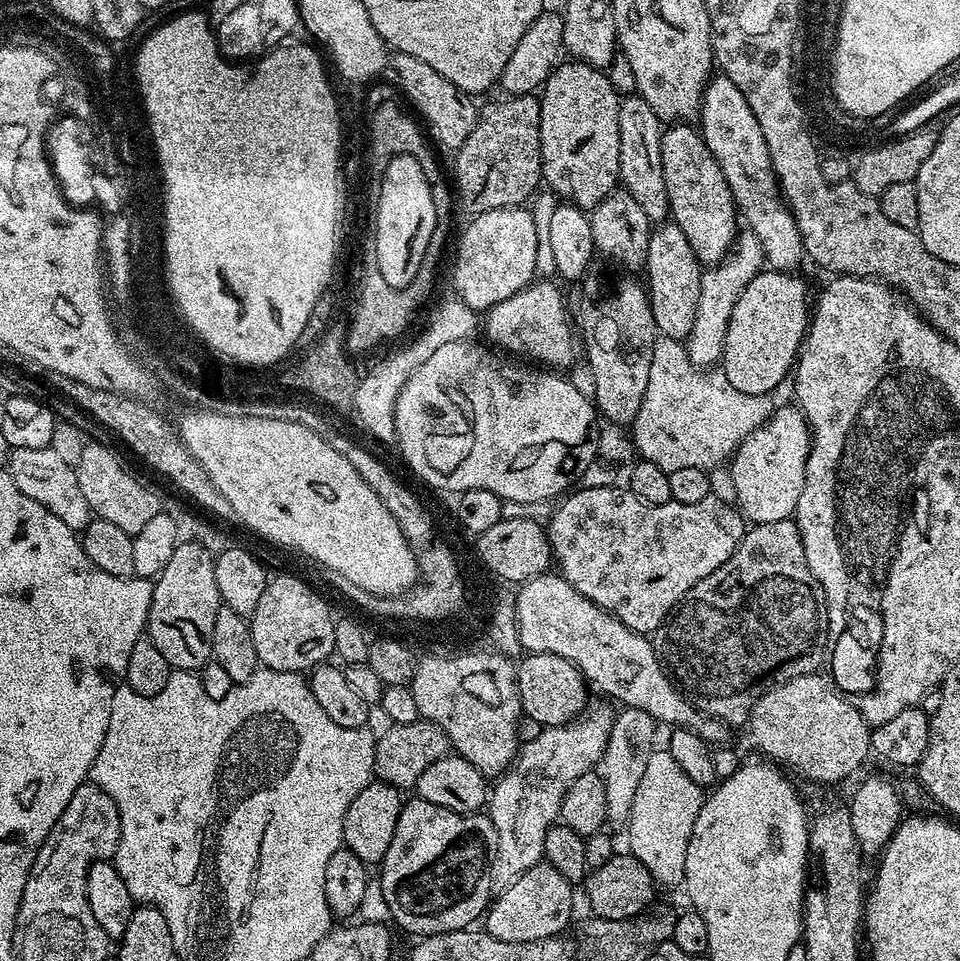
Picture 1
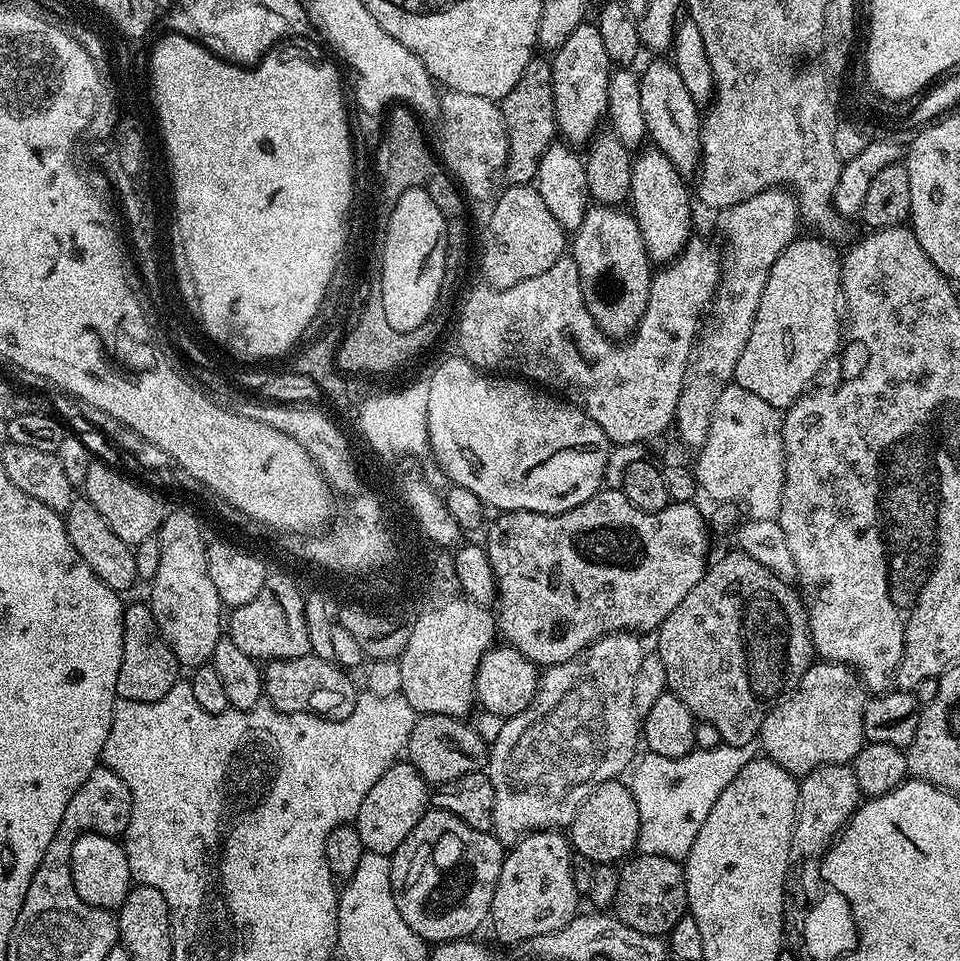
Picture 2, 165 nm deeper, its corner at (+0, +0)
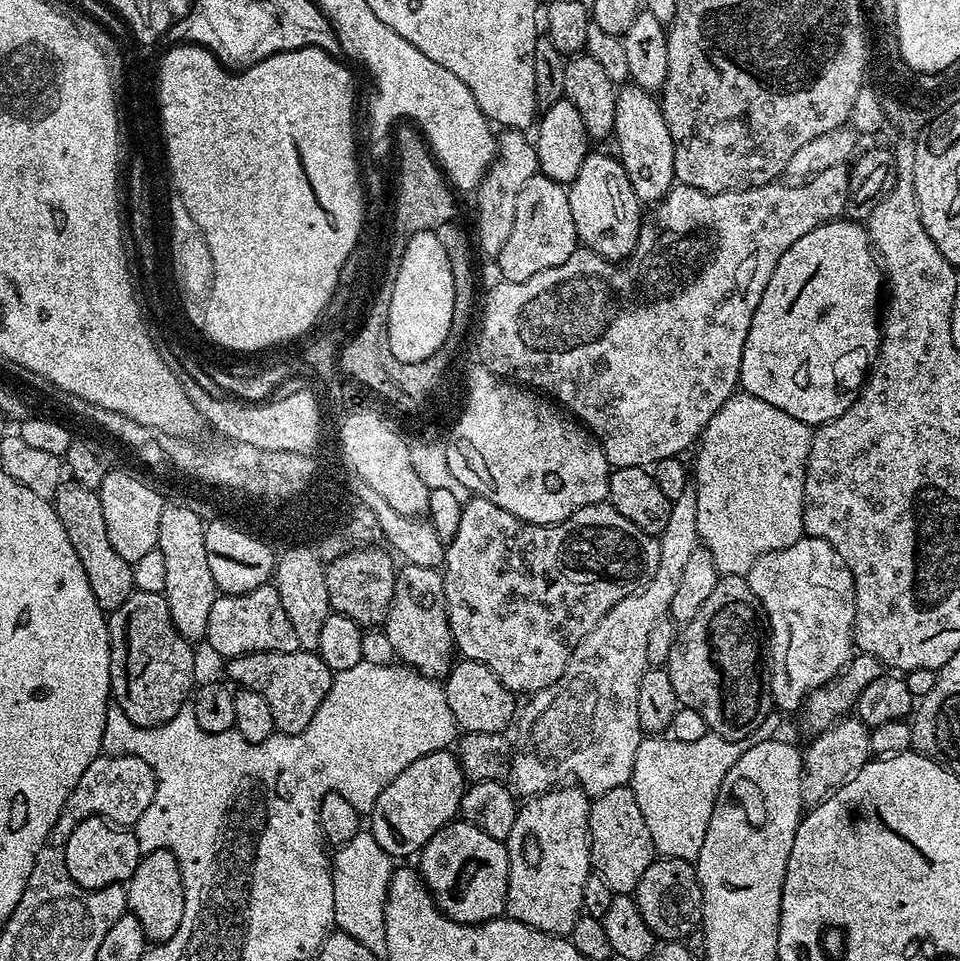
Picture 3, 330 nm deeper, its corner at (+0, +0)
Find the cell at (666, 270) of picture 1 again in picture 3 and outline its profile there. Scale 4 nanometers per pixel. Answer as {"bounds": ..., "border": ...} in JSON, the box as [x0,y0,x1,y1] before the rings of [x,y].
{"bounds":[614,82,676,206],"border":[[[631,82],[625,83],[617,91],[614,106],[615,140],[619,162],[626,170],[626,178],[630,178],[630,186],[641,205],[652,206],[663,200],[676,183],[674,142],[670,142],[664,111],[660,109],[659,99],[653,93]]]}

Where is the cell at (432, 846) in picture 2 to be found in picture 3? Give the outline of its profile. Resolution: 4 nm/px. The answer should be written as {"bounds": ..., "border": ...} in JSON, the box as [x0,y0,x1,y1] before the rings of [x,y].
{"bounds":[418,822,508,924],"border":[[[463,822],[448,824],[418,854],[418,871],[428,893],[434,902],[454,922],[463,924],[484,924],[488,920],[498,920],[505,915],[504,903],[508,897],[508,846],[505,841],[490,838],[478,826],[470,826]]]}

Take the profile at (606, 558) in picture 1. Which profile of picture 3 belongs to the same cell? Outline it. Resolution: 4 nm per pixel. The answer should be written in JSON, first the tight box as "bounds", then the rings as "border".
{"bounds":[442,497,659,694],"border":[[[475,497],[464,505],[462,519],[458,521],[458,534],[454,534],[454,538],[447,541],[444,549],[442,575],[446,594],[446,614],[448,615],[448,625],[452,631],[455,651],[463,659],[482,662],[482,666],[490,666],[490,670],[494,670],[494,674],[498,674],[502,686],[509,688],[513,694],[541,692],[546,686],[550,686],[554,682],[558,682],[558,678],[562,678],[568,660],[572,657],[572,651],[578,646],[578,642],[582,642],[582,638],[586,638],[586,634],[590,634],[590,630],[594,630],[594,626],[598,626],[600,619],[614,606],[618,606],[618,602],[622,602],[622,598],[637,592],[658,570],[659,553],[659,539],[638,530],[638,526],[634,526],[634,522],[630,522],[630,518],[622,518],[622,514],[618,514],[618,510],[614,510],[614,506],[607,502],[579,508],[577,512],[570,514],[570,518],[566,518],[560,524],[531,524],[502,510],[502,506],[494,506],[494,502],[490,502],[486,498]]]}

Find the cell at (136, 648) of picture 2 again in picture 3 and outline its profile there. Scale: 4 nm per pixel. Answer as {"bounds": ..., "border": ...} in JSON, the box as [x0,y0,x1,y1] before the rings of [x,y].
{"bounds":[107,590,197,728],"border":[[[137,590],[133,592],[130,598],[126,598],[126,602],[122,602],[122,606],[118,606],[118,610],[116,612],[111,613],[111,615],[107,617],[107,622],[108,641],[112,647],[110,650],[110,682],[112,683],[111,699],[119,708],[122,709],[122,711],[124,711],[126,718],[130,718],[130,722],[138,725],[140,728],[157,728],[160,724],[170,722],[170,718],[174,718],[174,714],[178,714],[178,710],[189,703],[197,680],[196,656],[192,653],[193,645],[186,638],[182,638],[182,634],[178,634],[178,630],[170,618],[170,606],[168,605],[168,599],[165,598],[163,592],[142,592]]]}

